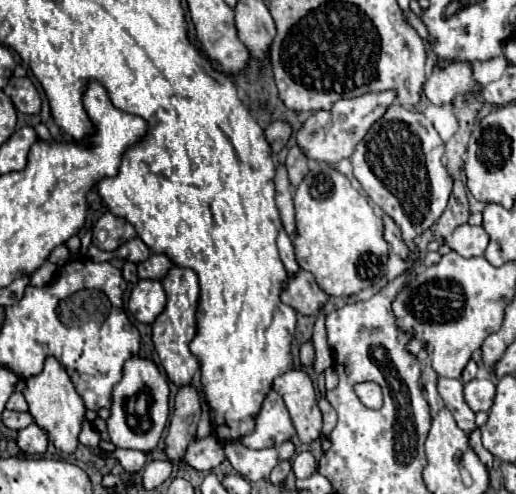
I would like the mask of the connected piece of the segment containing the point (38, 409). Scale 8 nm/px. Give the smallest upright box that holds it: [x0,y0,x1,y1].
[24,357,86,455]

